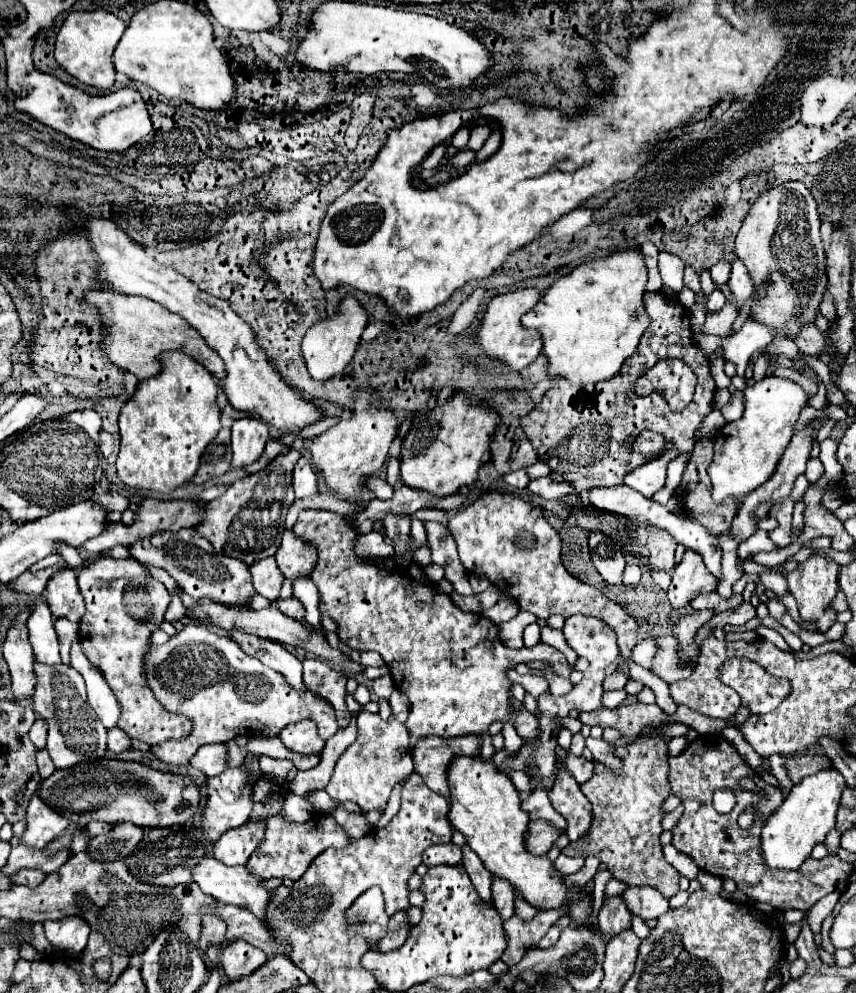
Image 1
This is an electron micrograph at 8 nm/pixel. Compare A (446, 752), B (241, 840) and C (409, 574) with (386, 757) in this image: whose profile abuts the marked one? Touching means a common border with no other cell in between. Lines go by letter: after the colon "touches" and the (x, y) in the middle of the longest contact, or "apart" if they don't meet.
A: touches (410, 756)
B: apart
C: touches (408, 731)

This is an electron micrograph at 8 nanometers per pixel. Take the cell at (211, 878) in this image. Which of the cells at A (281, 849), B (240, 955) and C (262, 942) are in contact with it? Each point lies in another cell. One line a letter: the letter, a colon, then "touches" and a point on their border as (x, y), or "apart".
A: touches (251, 875)
B: apart
C: touches (240, 906)

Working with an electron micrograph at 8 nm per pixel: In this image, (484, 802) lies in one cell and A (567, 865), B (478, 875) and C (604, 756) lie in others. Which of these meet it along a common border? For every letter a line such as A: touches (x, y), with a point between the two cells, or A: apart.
A: touches (556, 870)
B: touches (480, 859)
C: apart

